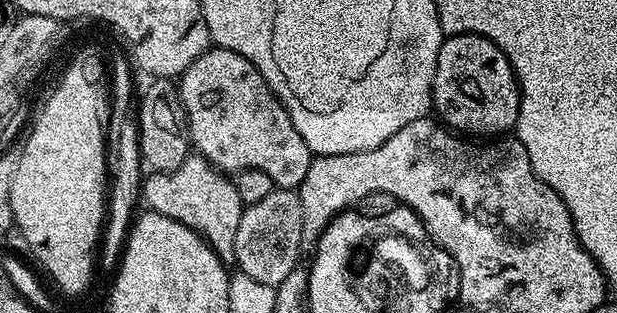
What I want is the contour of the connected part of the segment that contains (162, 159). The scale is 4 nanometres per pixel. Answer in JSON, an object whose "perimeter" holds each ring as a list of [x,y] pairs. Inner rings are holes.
{"perimeter":[[[154,79],[142,93],[136,105],[139,151],[147,170],[156,173],[171,173],[184,163],[191,152],[190,128],[178,86],[170,79]]]}

